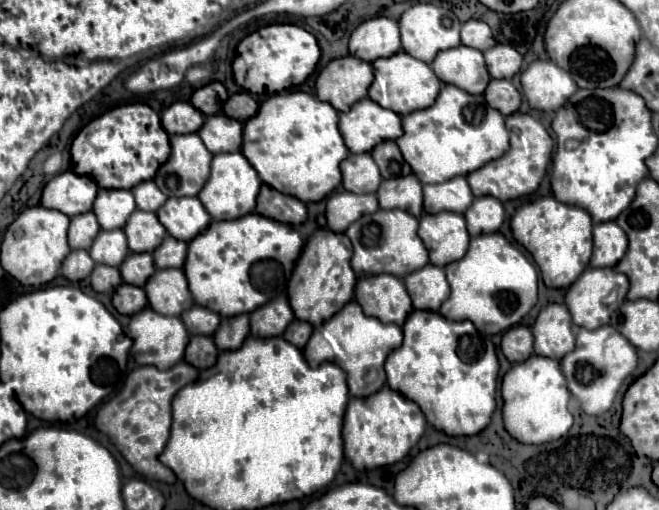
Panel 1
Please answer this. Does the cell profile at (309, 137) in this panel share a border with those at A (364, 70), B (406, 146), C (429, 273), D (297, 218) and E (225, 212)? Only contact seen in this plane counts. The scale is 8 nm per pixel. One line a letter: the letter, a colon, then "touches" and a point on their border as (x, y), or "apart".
A: touches (326, 102)
B: apart
C: apart
D: touches (284, 194)
E: touches (252, 166)

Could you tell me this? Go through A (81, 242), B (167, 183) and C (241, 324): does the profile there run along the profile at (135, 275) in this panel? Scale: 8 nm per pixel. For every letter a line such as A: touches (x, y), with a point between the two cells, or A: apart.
A: apart
B: apart
C: apart

